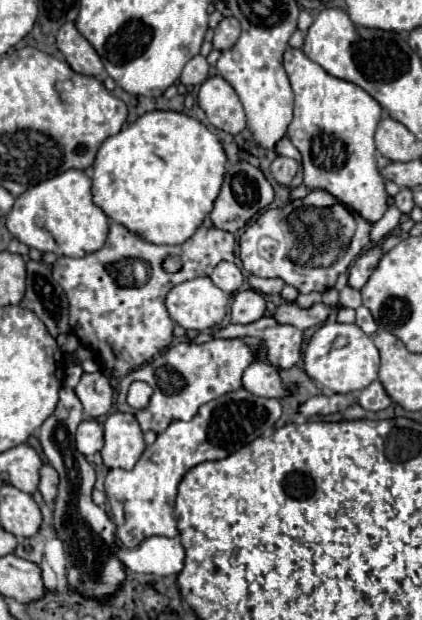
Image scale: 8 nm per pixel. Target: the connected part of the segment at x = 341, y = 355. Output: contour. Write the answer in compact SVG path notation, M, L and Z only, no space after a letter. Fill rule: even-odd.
M325 323L319 327L307 343L303 361L307 375L331 393L351 393L365 389L371 381L377 379L379 371L379 351L373 339L353 323Z

